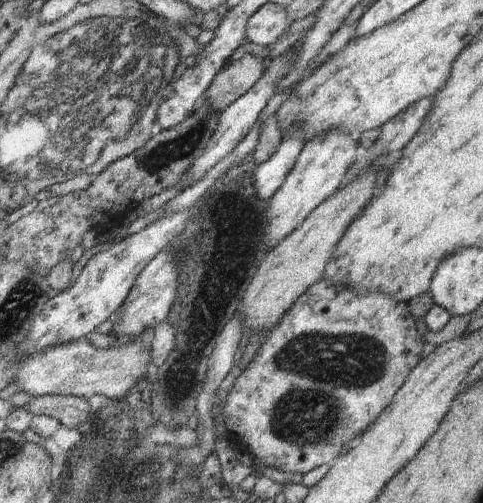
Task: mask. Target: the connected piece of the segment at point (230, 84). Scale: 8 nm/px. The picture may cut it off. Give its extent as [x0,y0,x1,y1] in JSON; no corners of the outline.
[202,54,267,113]

